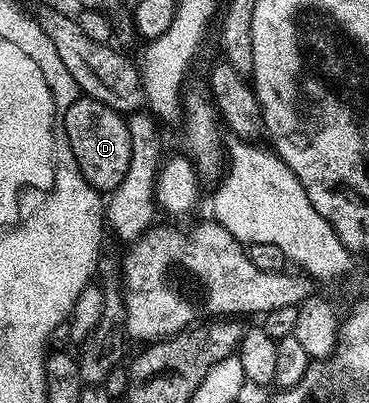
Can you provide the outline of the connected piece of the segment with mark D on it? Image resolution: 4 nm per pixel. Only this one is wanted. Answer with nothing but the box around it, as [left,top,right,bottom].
[60,95,132,195]

